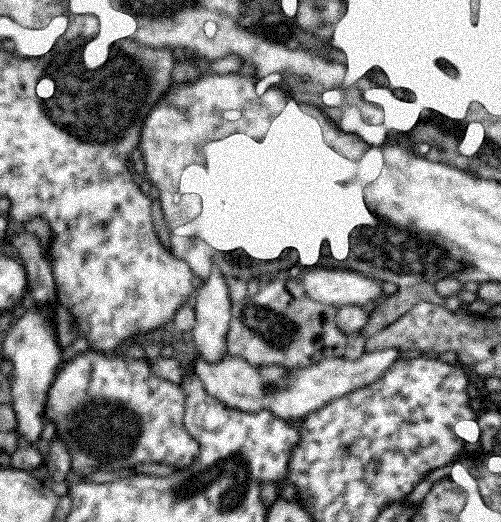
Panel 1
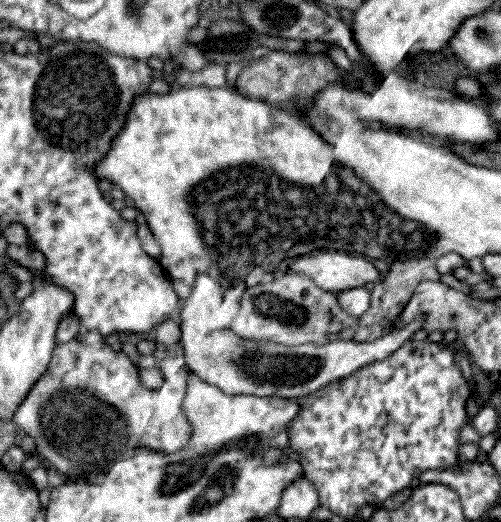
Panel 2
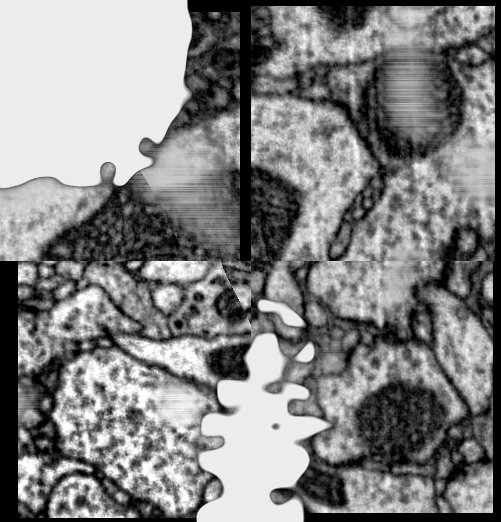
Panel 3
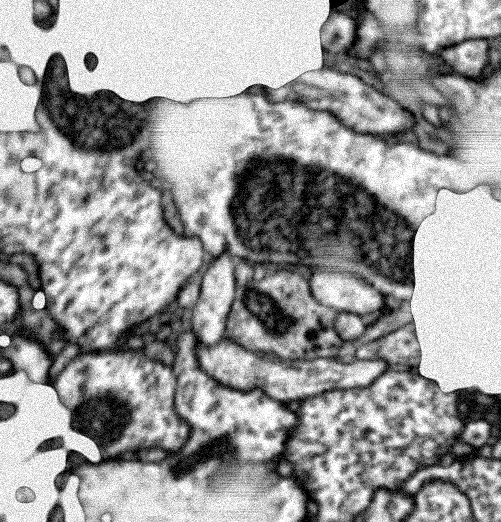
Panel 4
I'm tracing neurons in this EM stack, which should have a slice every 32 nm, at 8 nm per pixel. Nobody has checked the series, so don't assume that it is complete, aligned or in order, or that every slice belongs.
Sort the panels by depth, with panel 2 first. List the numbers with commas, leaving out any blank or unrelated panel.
2, 3, 1, 4

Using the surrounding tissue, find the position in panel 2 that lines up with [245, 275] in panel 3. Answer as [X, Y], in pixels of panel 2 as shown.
[288, 264]

